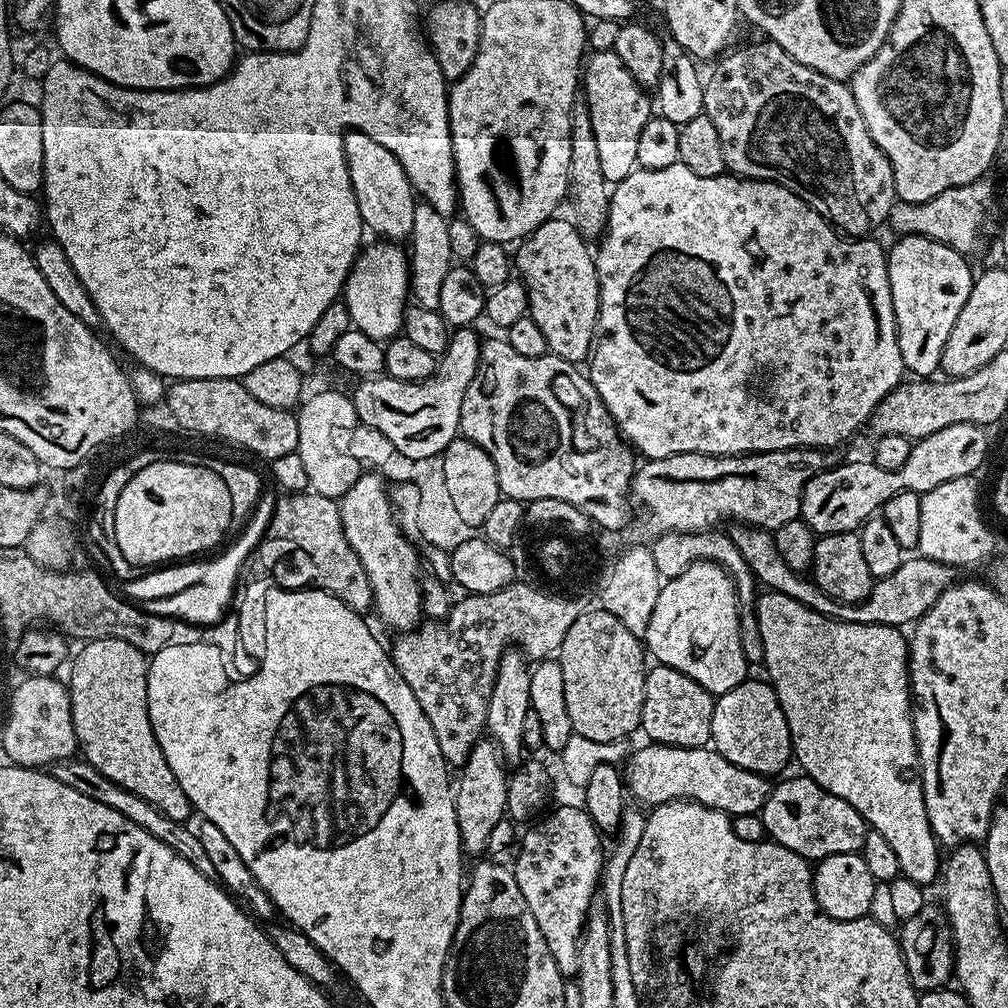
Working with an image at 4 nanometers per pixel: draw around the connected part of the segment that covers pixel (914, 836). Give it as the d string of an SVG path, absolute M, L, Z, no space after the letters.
M765 591L757 599L756 617L758 618L758 630L762 634L762 650L764 651L762 668L763 671L768 671L767 683L771 684L774 694L778 698L778 706L782 706L782 714L786 718L786 726L790 730L792 739L792 755L795 763L800 763L799 771L803 775L809 776L814 782L818 782L818 786L822 786L822 790L834 794L834 798L842 798L842 802L850 802L850 806L854 806L854 810L858 810L858 814L862 814L869 829L882 834L882 838L886 838L886 842L890 842L890 847L894 850L894 858L898 858L898 866L902 875L921 886L929 886L928 884L934 883L942 872L942 854L940 856L941 849L936 843L936 835L933 834L928 821L924 791L920 785L916 735L912 725L912 693L908 682L909 641L906 639L905 633L899 628L881 624L851 624L833 620L831 616L823 616L802 606L802 602L798 602L794 598L786 598L786 594L769 591Z

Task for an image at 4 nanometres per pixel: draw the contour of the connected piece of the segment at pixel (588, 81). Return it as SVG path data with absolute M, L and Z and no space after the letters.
M613 51L592 52L587 57L582 72L582 91L588 99L601 172L609 185L618 185L638 167L638 138L642 138L642 126L654 115L653 101L648 101L649 93L641 88L630 70L622 66L622 58Z

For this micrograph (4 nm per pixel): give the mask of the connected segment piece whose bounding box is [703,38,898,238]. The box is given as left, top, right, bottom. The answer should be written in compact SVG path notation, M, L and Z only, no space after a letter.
M764 38L761 41L761 44L748 44L745 48L738 49L737 52L729 51L719 61L721 64L713 70L712 77L709 80L707 77L704 84L703 115L708 116L710 122L714 122L714 126L718 126L718 138L722 138L725 169L729 173L743 176L749 180L769 180L786 186L786 190L798 194L798 198L802 198L802 202L810 205L815 212L839 229L841 233L852 238L867 237L871 233L868 232L871 228L878 227L880 223L883 225L887 221L890 210L898 201L894 186L894 170L885 158L884 151L874 142L874 138L870 138L870 134L866 130L866 122L858 110L858 102L854 102L851 87L843 80L835 80L810 66L802 66L802 62L798 62L790 54L786 54L786 50L782 50L782 46L778 46L773 40Z

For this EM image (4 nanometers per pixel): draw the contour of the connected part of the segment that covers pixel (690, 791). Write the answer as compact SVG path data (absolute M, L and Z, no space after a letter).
M645 743L645 748L637 747L626 761L626 767L622 775L627 788L632 796L637 800L637 805L648 804L655 806L665 804L671 800L693 800L696 804L705 804L711 808L717 808L719 812L733 818L742 814L757 814L764 807L770 791L770 780L767 776L760 776L750 770L742 770L742 766L734 766L722 754L711 747L702 748L675 748L669 744Z

